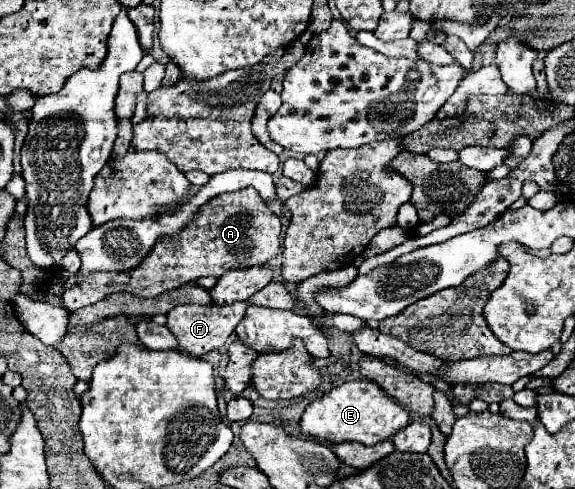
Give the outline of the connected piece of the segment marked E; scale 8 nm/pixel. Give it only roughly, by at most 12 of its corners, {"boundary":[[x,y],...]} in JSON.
{"boundary":[[354,380],[308,404],[300,432],[374,446],[408,426],[376,382]]}

